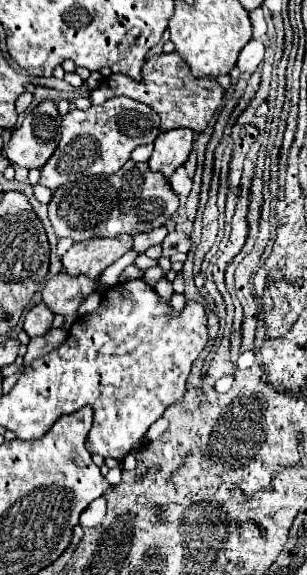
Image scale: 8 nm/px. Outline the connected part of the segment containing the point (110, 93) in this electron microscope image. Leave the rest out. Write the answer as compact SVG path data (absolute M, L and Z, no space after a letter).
M160 53L160 55L152 55L146 61L144 75L142 75L140 83L136 83L128 75L114 75L112 73L110 77L106 77L100 83L100 87L96 87L90 93L88 99L90 99L92 105L100 105L100 103L104 103L110 97L126 95L130 99L142 101L148 107L152 107L160 115L160 129L162 131L188 127L188 129L200 133L200 131L206 129L210 119L222 107L224 93L226 91L220 87L220 83L214 77L204 77L204 79L192 77L188 63L178 53Z

